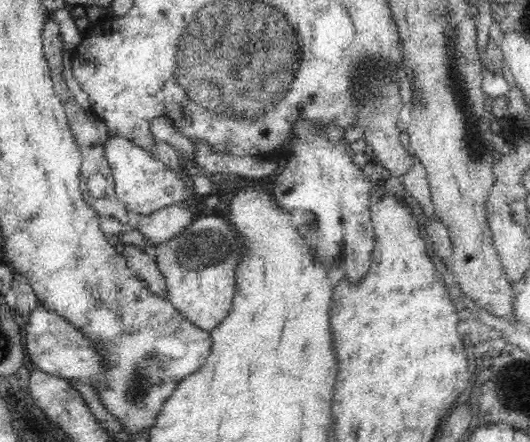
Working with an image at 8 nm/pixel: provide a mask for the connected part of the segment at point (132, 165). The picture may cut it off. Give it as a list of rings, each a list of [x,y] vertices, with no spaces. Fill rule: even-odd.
[[[109,138],[106,140],[104,154],[108,161],[113,183],[118,200],[124,205],[125,210],[141,215],[151,215],[173,205],[186,203],[191,191],[191,181],[186,177],[180,179],[176,171],[168,168],[166,164],[154,152],[148,152],[144,148],[124,138]]]

